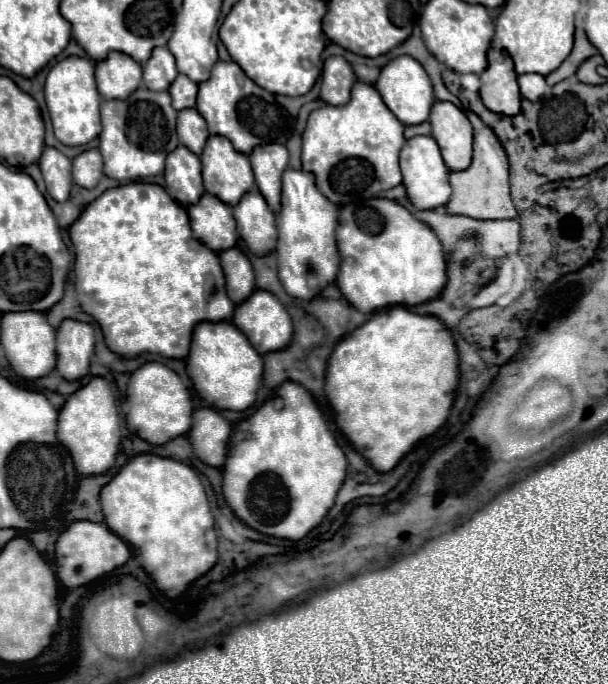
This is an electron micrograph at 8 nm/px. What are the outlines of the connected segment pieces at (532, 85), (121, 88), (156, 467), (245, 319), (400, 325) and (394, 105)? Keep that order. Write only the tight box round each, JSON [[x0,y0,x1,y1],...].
[[519,74,545,102],[95,52,143,100],[101,456,217,598],[233,290,293,354],[325,306,459,472],[375,56,435,126]]

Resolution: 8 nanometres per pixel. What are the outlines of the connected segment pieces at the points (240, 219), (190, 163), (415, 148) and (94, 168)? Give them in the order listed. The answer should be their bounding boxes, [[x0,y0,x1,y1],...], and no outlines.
[[233,190,277,256],[165,146,205,206],[399,136,451,210],[73,148,103,188]]

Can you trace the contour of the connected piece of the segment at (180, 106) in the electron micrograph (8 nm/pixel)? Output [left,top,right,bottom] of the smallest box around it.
[169,74,197,110]

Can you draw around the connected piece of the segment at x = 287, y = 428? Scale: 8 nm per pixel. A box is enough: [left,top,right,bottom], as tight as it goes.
[223,382,347,540]

